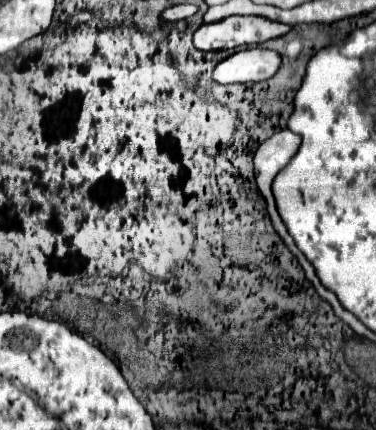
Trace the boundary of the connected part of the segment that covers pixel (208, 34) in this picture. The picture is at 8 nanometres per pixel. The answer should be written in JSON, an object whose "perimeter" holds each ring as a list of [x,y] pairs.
{"perimeter":[[[230,16],[222,22],[200,26],[194,32],[194,46],[198,50],[232,50],[236,46],[258,46],[288,32],[288,24],[260,16]]]}

